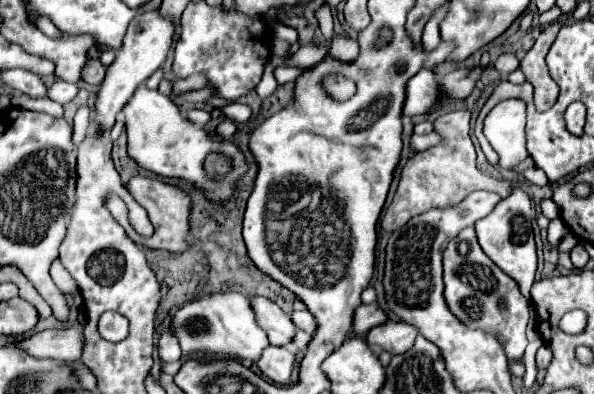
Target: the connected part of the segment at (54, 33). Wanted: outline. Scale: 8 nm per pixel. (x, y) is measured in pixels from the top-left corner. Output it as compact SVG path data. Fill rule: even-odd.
M37 16L35 18L35 26L39 28L39 30L43 30L47 36L51 36L51 38L57 38L59 36L59 30L55 28L55 24L47 18L47 16Z

